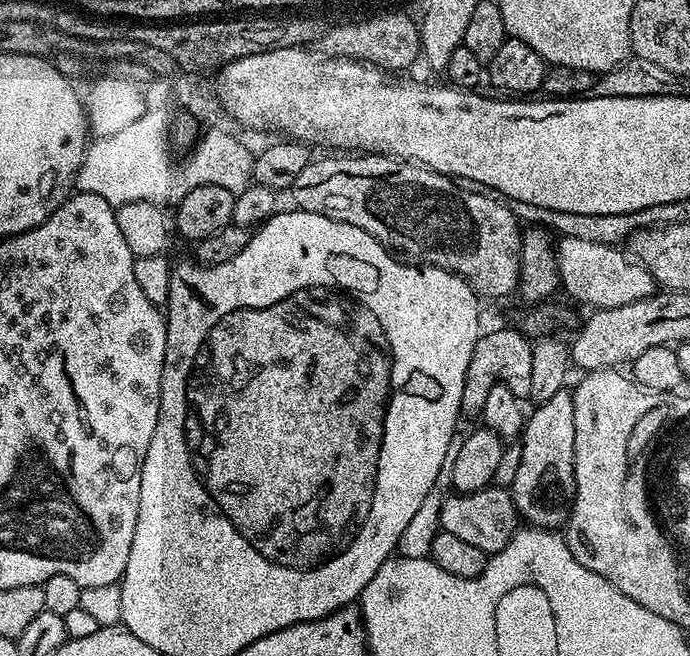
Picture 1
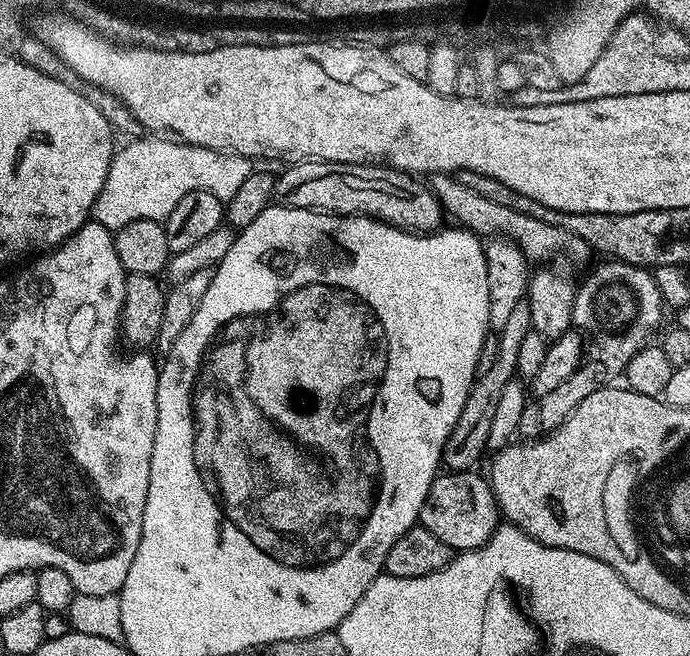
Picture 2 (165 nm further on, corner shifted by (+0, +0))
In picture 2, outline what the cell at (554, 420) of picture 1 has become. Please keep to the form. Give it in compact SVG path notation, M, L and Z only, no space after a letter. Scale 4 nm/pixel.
M604 258L601 259L601 264L596 264L588 272L588 277L584 281L579 281L578 287L576 288L576 297L574 298L574 306L572 307L572 323L571 327L575 331L582 334L582 359L580 365L574 370L568 378L560 386L554 387L554 390L550 390L545 396L539 397L538 403L540 406L540 427L544 430L551 430L557 428L564 419L566 419L570 413L581 404L590 394L594 394L599 388L605 387L609 382L621 375L624 371L624 367L630 362L630 358L634 358L634 354L638 354L638 350L642 350L649 343L648 335L655 330L660 324L660 308L662 309L662 301L659 292L659 288L656 285L653 273L647 268L639 268L636 264L627 264L625 260L618 260L615 258Z

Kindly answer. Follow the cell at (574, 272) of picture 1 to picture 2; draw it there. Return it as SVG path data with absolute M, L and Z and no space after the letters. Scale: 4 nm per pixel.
M437 172L431 177L431 180L430 189L436 196L436 201L447 215L449 212L457 220L455 222L457 225L467 228L470 232L475 232L481 238L491 237L491 232L498 232L494 234L499 234L516 244L529 261L547 261L544 259L548 255L554 255L555 252L561 252L562 255L569 256L572 260L584 260L590 256L588 244L582 242L582 238L553 224L542 222L538 218L518 214L518 210L513 208L498 206L498 202L490 202L490 198L482 198L482 194L474 194L474 190L470 190L470 186L462 186L462 182L455 175Z

